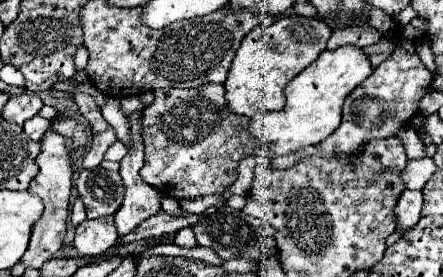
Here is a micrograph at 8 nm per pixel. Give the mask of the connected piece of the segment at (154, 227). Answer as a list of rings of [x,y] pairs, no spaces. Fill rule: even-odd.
[[[159,212],[159,214],[155,214],[153,218],[147,218],[145,222],[141,222],[141,226],[137,226],[137,230],[133,230],[133,232],[129,232],[129,234],[121,236],[121,238],[119,238],[119,242],[117,242],[115,246],[123,244],[123,242],[135,242],[135,240],[145,240],[145,238],[153,238],[153,236],[173,234],[173,232],[181,230],[183,226],[193,226],[193,224],[197,224],[197,220],[199,220],[199,216],[197,216],[197,214],[189,214],[189,216],[185,216],[185,218],[179,218],[179,216],[169,216],[169,214],[165,214],[165,212]]]

